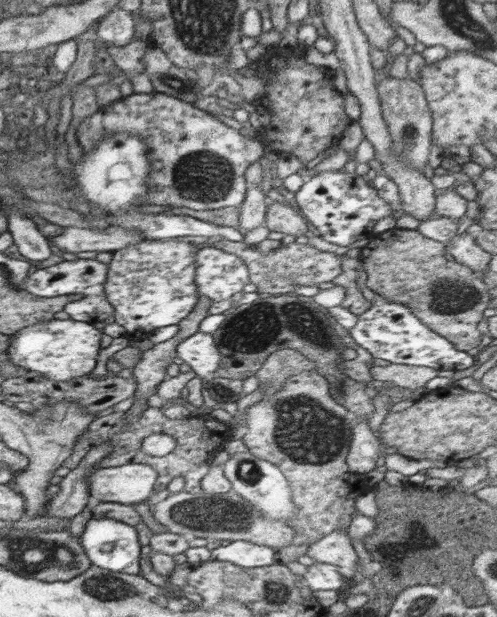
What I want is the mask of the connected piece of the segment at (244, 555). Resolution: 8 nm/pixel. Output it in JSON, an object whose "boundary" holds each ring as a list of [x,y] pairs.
{"boundary":[[[243,540],[218,546],[210,552],[209,561],[229,561],[245,568],[265,567],[276,562],[273,558],[275,551],[271,547]]]}

